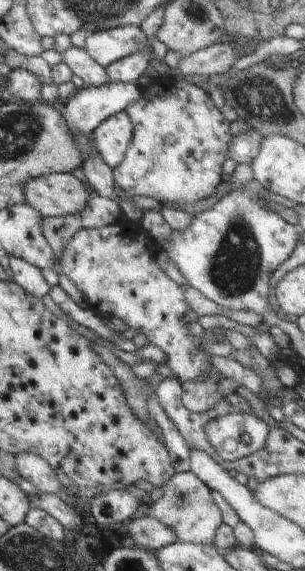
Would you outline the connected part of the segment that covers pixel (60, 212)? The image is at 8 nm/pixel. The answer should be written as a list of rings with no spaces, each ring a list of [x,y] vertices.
[[[54,173],[32,178],[24,186],[24,196],[41,217],[62,218],[84,212],[92,194],[71,173]]]

